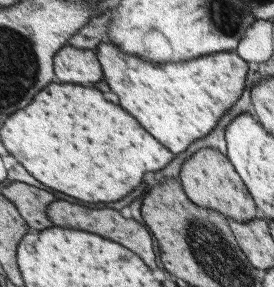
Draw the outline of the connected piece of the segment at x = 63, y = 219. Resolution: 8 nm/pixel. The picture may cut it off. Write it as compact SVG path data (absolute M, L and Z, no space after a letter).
M60 200L60 202L54 202L50 206L48 214L52 214L52 222L56 226L74 228L74 230L88 230L88 232L100 234L104 238L110 238L114 242L124 242L124 246L128 246L130 250L136 250L136 254L140 254L144 258L144 262L148 262L148 266L158 268L158 256L156 256L156 250L154 250L152 232L146 226L142 226L140 222L124 218L118 210L110 210L110 208L106 208L106 210L92 210L92 208L86 208L86 206L78 206L78 204L70 204L66 200Z

